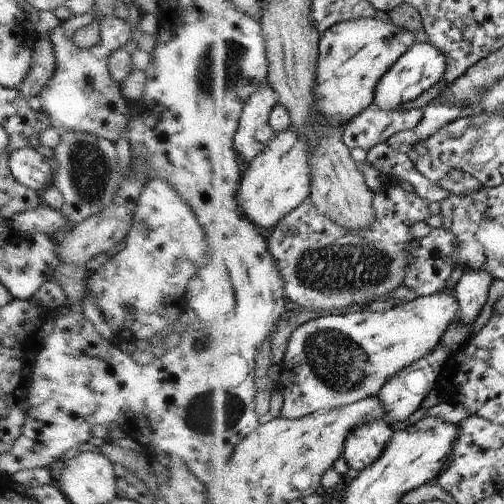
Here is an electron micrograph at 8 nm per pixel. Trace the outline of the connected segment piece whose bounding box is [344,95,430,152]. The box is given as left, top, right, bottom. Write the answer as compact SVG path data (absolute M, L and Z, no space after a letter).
M427 95L420 103L400 111L386 111L374 103L345 126L346 144L351 149L362 148L370 152L379 144L387 143L399 132L416 128L425 118L424 108L429 100L430 95Z

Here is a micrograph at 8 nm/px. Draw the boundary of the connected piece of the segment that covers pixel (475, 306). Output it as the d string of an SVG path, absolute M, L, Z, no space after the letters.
M466 271L461 276L454 292L460 299L462 324L472 325L478 318L493 280L493 276L486 271Z

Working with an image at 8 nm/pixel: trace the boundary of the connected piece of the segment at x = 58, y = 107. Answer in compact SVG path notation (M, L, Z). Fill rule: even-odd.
M91 12L74 15L61 20L60 24L51 30L50 40L54 47L56 66L52 78L41 90L42 111L51 118L51 126L57 130L90 133L116 143L131 118L132 106L124 98L121 83L113 79L107 64L111 54L124 48L126 42L131 40L132 26L113 14L99 17L96 20L100 24L100 42L87 48L76 47L72 41L74 34L80 28L92 24L94 20Z

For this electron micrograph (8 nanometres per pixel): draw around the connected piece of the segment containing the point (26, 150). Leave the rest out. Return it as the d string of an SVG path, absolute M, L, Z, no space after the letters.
M22 147L11 152L9 167L13 177L24 186L40 194L52 185L55 173L48 160L35 147Z

